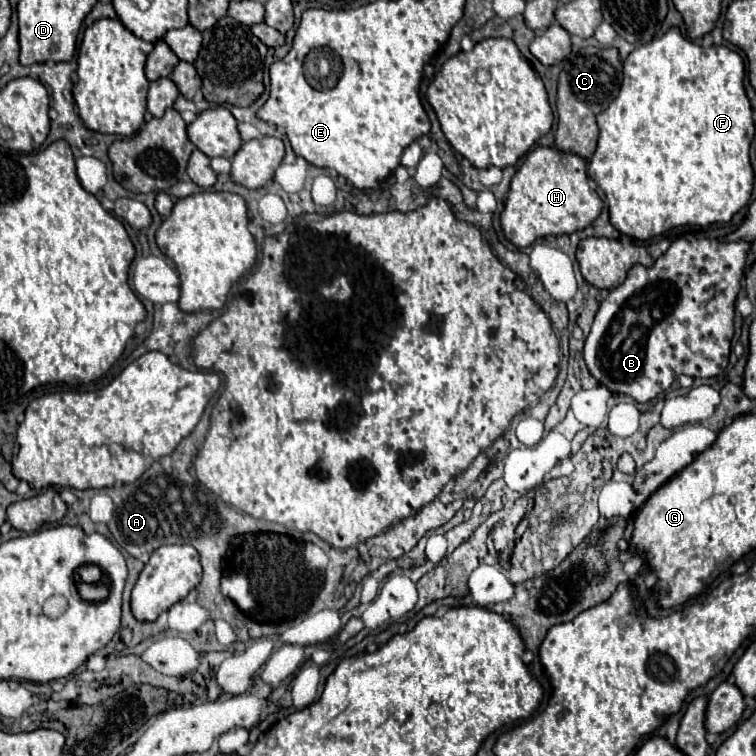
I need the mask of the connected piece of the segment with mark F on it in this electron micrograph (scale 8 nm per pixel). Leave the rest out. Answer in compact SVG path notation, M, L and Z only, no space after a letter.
M670 28L664 36L654 38L652 42L638 46L630 56L624 60L624 82L620 88L618 98L608 106L608 110L598 114L598 126L600 126L600 138L598 138L598 148L594 156L590 158L588 166L588 176L600 186L600 190L606 194L606 202L610 208L610 222L612 226L634 238L634 240L650 240L654 236L660 236L676 226L708 226L714 222L730 222L732 216L748 204L752 188L754 188L754 170L750 164L750 144L754 138L754 118L752 118L752 106L746 96L744 88L744 76L746 76L746 66L744 60L738 52L726 48L726 46L710 46L702 48L700 44L688 40L680 28Z

